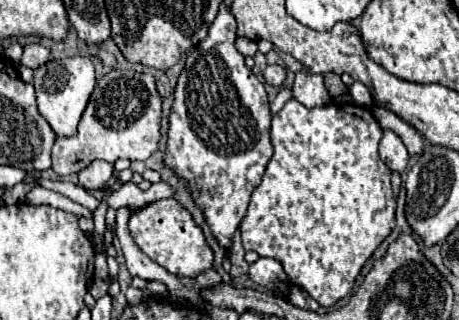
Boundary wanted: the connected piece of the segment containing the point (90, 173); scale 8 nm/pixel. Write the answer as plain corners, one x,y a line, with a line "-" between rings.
95,160
79,172
79,186
83,188
101,188
113,174
113,166
105,160

